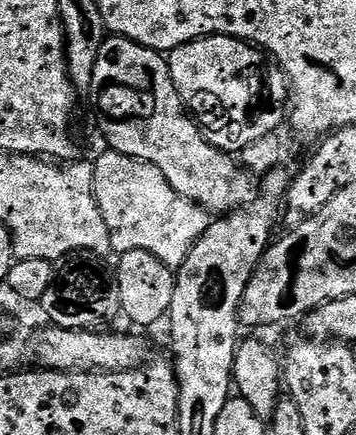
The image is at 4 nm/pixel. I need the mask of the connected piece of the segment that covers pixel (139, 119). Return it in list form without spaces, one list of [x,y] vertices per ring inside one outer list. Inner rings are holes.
[[[111,35],[97,53],[97,65],[93,65],[93,81],[89,92],[95,106],[95,119],[107,138],[106,146],[117,153],[125,153],[134,159],[157,165],[165,173],[165,181],[189,201],[203,207],[212,216],[222,217],[229,211],[244,206],[253,198],[253,176],[244,169],[228,152],[218,151],[205,141],[202,130],[189,114],[173,85],[173,77],[167,68],[167,60],[160,52],[149,49],[132,39]]]

